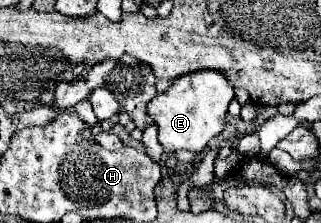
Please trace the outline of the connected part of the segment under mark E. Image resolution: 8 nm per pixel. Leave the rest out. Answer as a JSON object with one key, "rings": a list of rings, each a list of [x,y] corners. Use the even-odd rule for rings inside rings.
{"rings":[[[196,71],[174,79],[168,91],[158,93],[148,103],[148,115],[158,127],[158,141],[164,153],[176,153],[180,149],[200,153],[224,129],[228,103],[232,99],[232,83],[220,71]]]}

